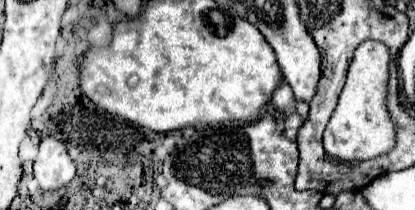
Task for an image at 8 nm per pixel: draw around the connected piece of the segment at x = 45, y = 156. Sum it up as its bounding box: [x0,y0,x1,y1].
[34,138,76,192]

